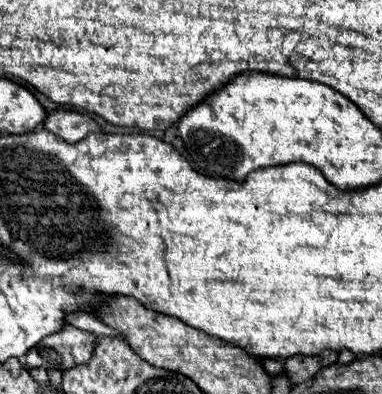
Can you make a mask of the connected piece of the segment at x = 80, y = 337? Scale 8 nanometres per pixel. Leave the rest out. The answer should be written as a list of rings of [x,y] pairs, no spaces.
[[[64,325],[64,331],[48,335],[48,339],[42,339],[36,347],[32,347],[32,351],[28,351],[26,367],[66,371],[92,357],[94,341],[96,337],[92,333]]]

